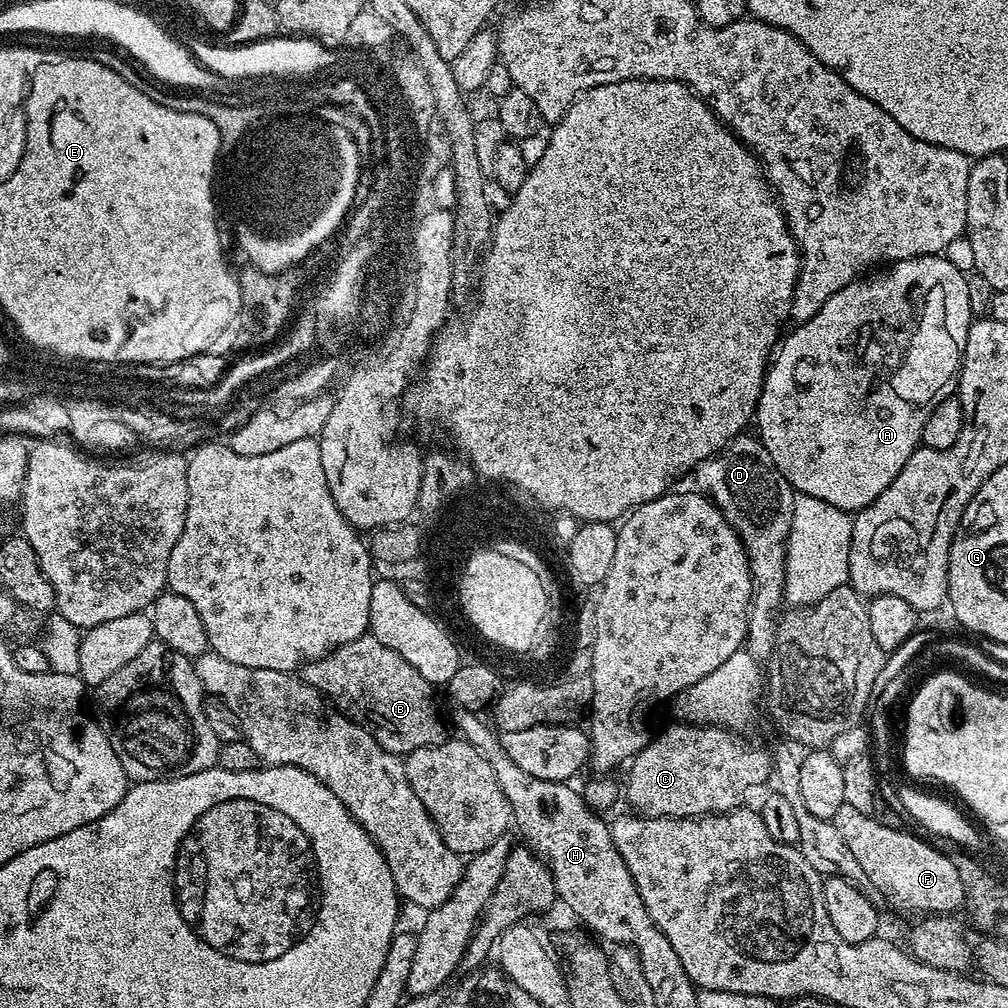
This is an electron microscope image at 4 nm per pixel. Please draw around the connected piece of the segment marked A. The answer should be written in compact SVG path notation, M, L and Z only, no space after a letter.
M937 254L893 260L879 270L861 275L846 286L842 286L838 294L830 294L830 298L822 302L822 310L818 310L814 318L799 321L795 325L796 329L779 341L766 369L764 385L760 388L760 401L756 403L754 424L760 427L758 439L770 454L770 458L774 458L774 466L782 470L782 474L791 482L797 493L810 494L810 498L822 498L822 502L830 502L830 506L838 506L853 514L870 506L870 502L874 502L874 498L878 498L882 490L886 490L886 486L890 486L890 482L898 478L910 454L914 454L916 449L921 447L922 426L926 426L930 410L938 406L942 398L957 391L968 328L972 325L974 317L970 310L968 276L960 273L950 261L943 260L944 258L943 255Z

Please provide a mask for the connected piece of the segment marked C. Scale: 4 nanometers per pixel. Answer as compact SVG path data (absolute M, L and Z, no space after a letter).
M672 722L665 732L651 737L648 745L633 756L628 768L628 781L623 781L622 796L633 813L641 816L670 816L673 818L695 818L719 816L721 812L732 812L745 803L744 795L751 788L764 784L774 772L774 760L764 748L743 740L743 735L733 734L727 728L713 728L699 724Z

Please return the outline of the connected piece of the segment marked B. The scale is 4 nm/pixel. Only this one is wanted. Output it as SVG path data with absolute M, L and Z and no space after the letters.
M365 634L352 642L332 649L317 660L310 660L302 668L302 679L314 686L345 716L363 724L388 752L403 757L405 754L440 744L449 739L444 729L440 708L436 705L434 686L390 646L378 638Z

